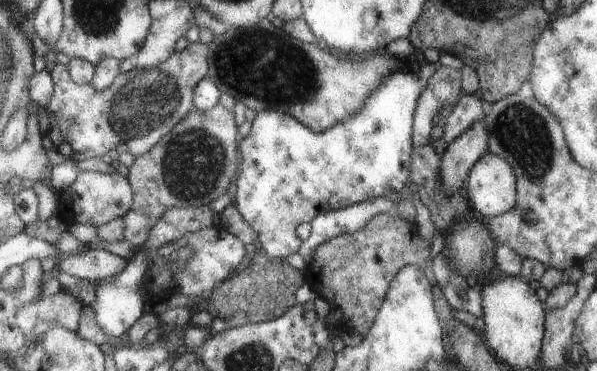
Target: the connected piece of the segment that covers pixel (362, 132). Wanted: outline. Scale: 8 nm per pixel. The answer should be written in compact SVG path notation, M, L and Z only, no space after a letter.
M427 62L393 71L379 87L375 87L375 91L371 91L371 95L367 95L359 111L339 123L333 123L323 133L311 131L283 112L261 110L255 114L249 133L239 142L242 165L236 180L234 206L243 221L257 234L260 249L267 257L300 246L302 241L295 235L295 228L301 222L310 222L312 216L322 211L343 209L400 191L409 179L412 117L416 101L439 66L439 62Z

